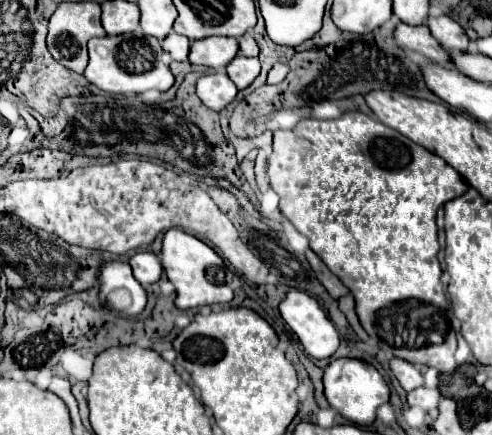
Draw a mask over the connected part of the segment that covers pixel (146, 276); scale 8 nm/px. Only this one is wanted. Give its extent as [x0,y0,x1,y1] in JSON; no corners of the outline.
[129,252,163,286]

